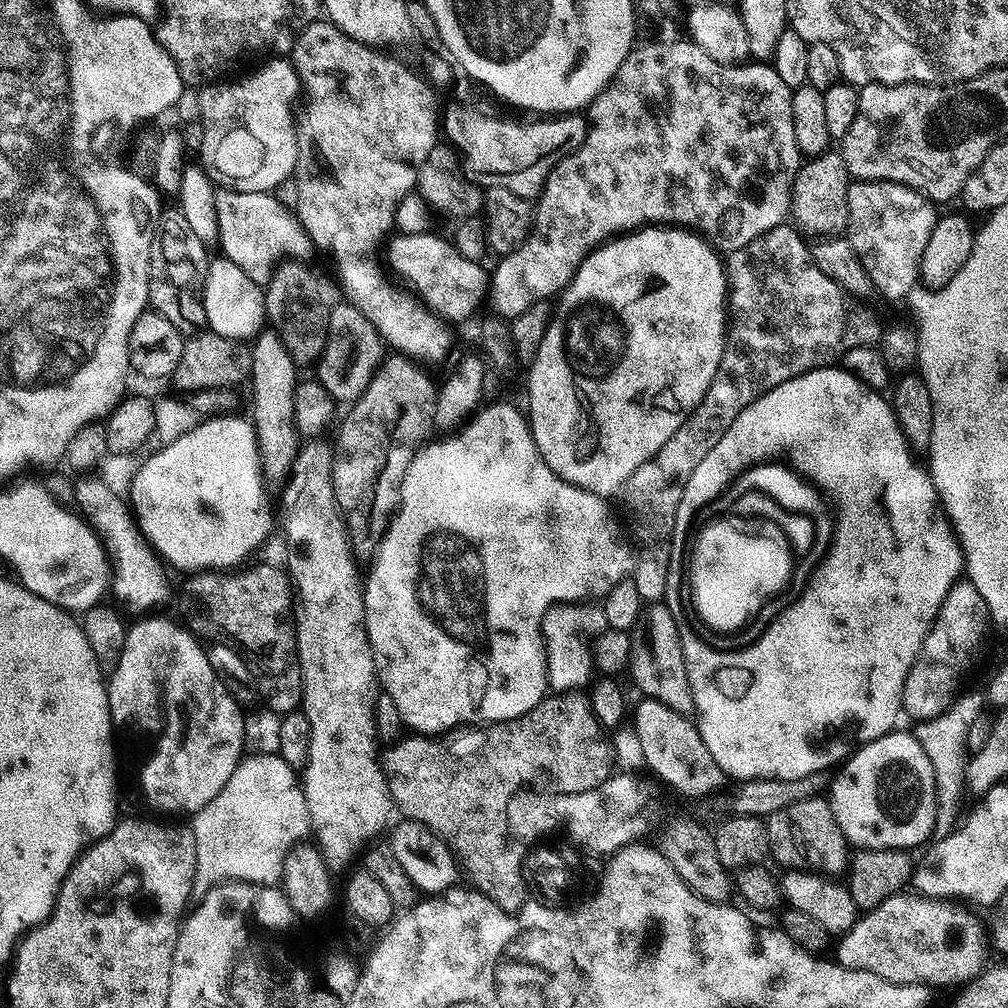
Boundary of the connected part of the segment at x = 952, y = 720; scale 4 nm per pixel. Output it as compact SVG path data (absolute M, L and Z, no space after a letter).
M983 689L970 694L963 693L953 701L942 715L919 721L914 728L916 741L926 752L935 770L936 814L931 837L937 841L955 831L960 818L960 800L965 789L965 768L968 759L967 734L974 717L985 707L986 694Z

